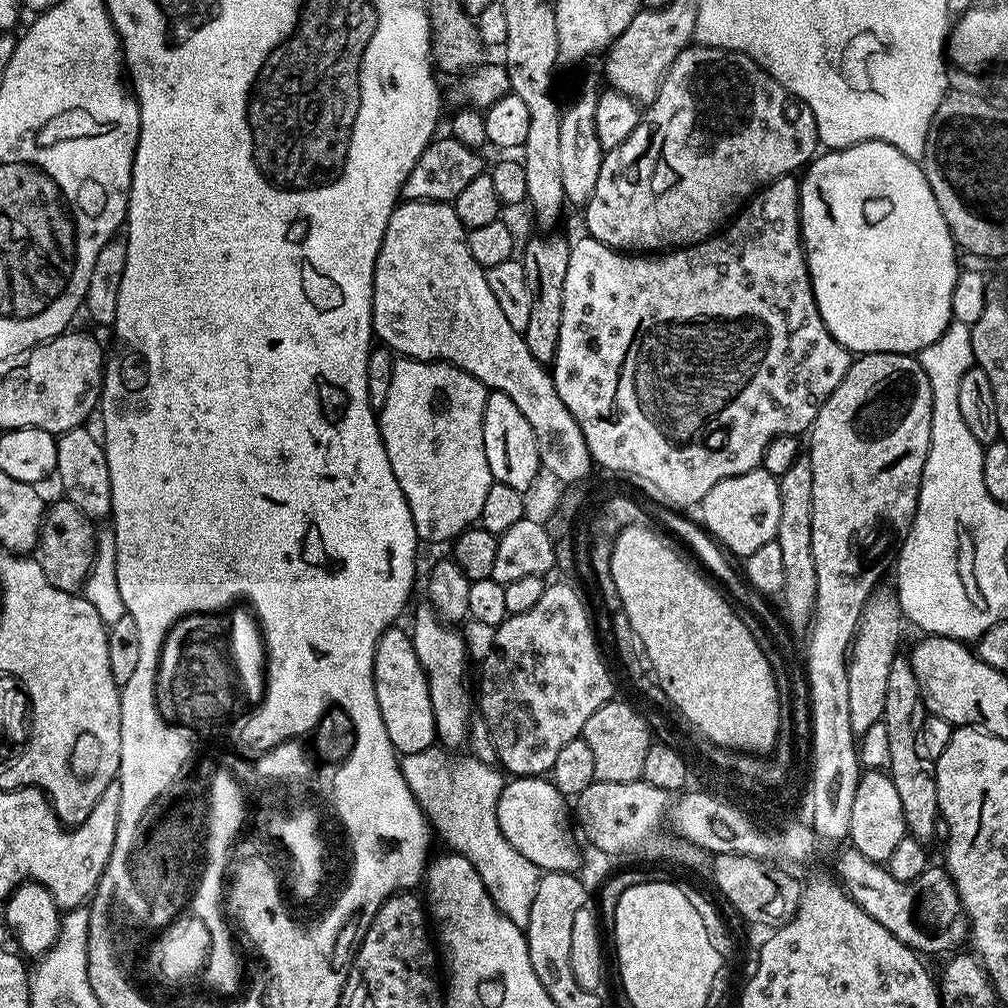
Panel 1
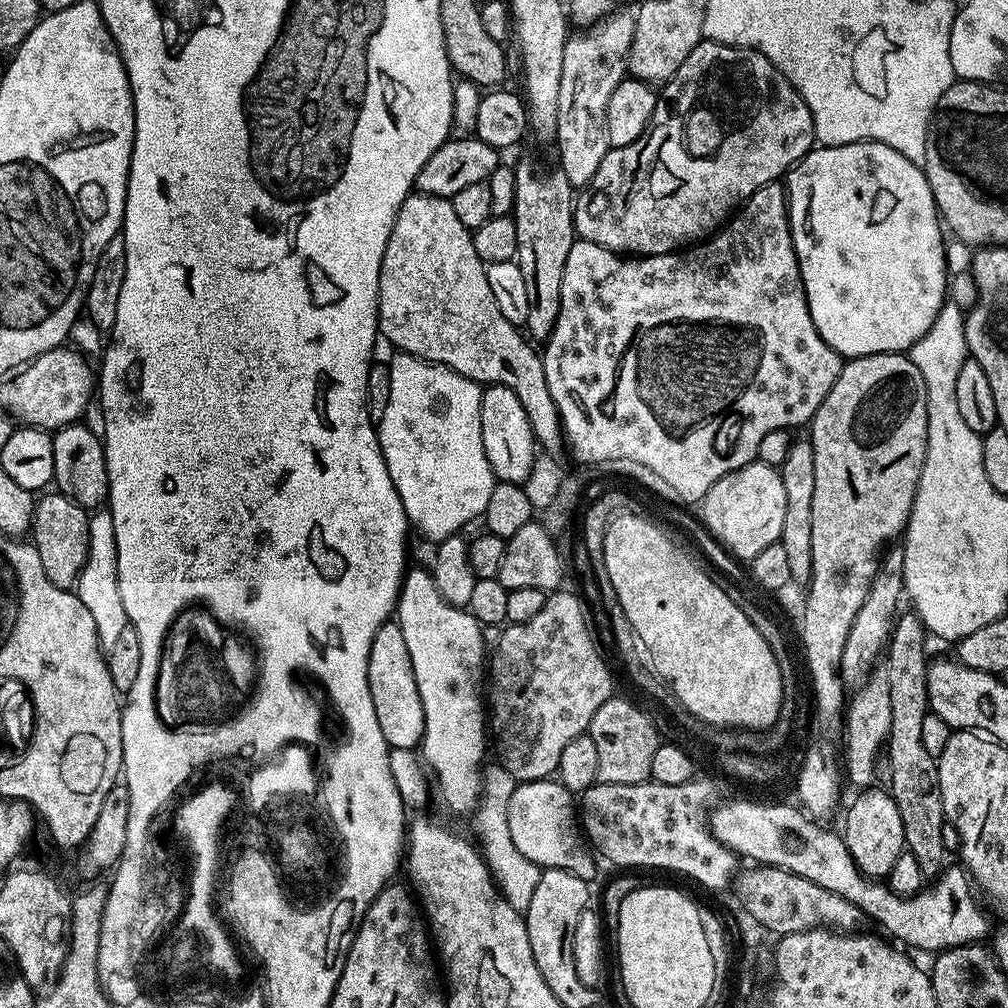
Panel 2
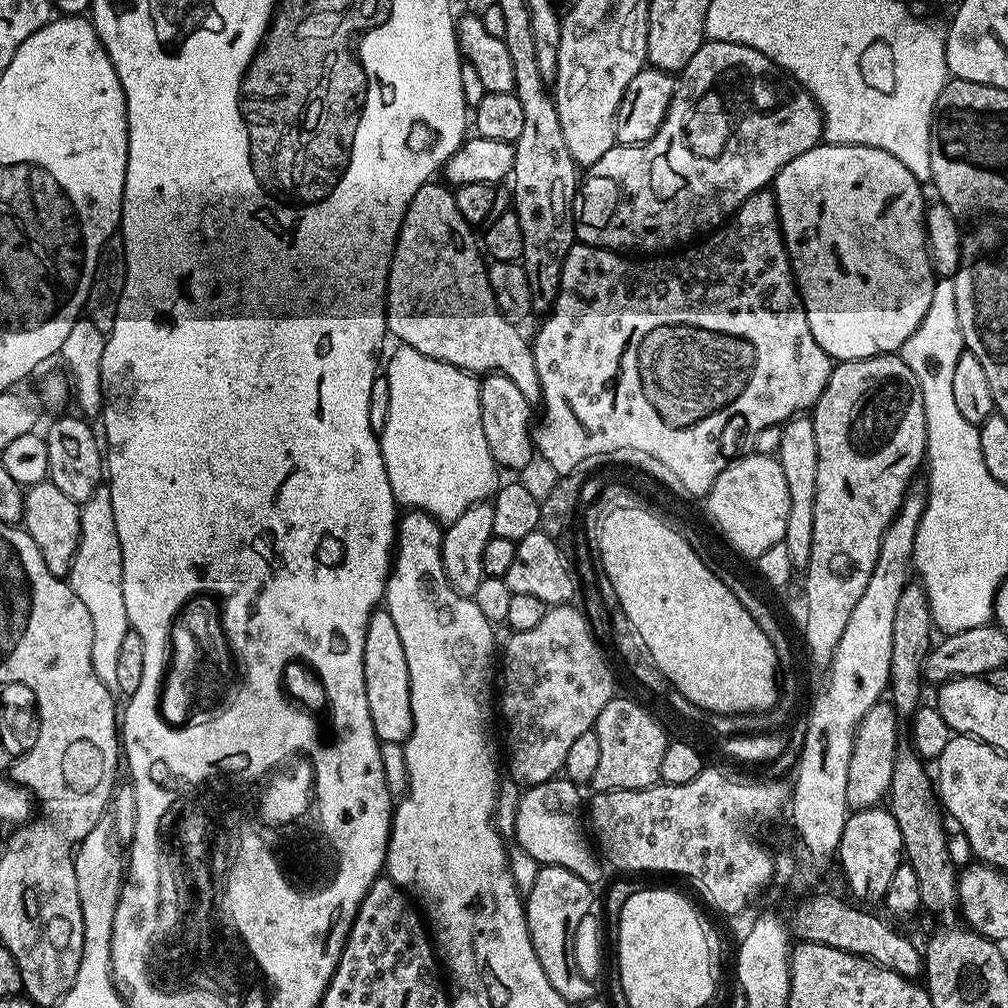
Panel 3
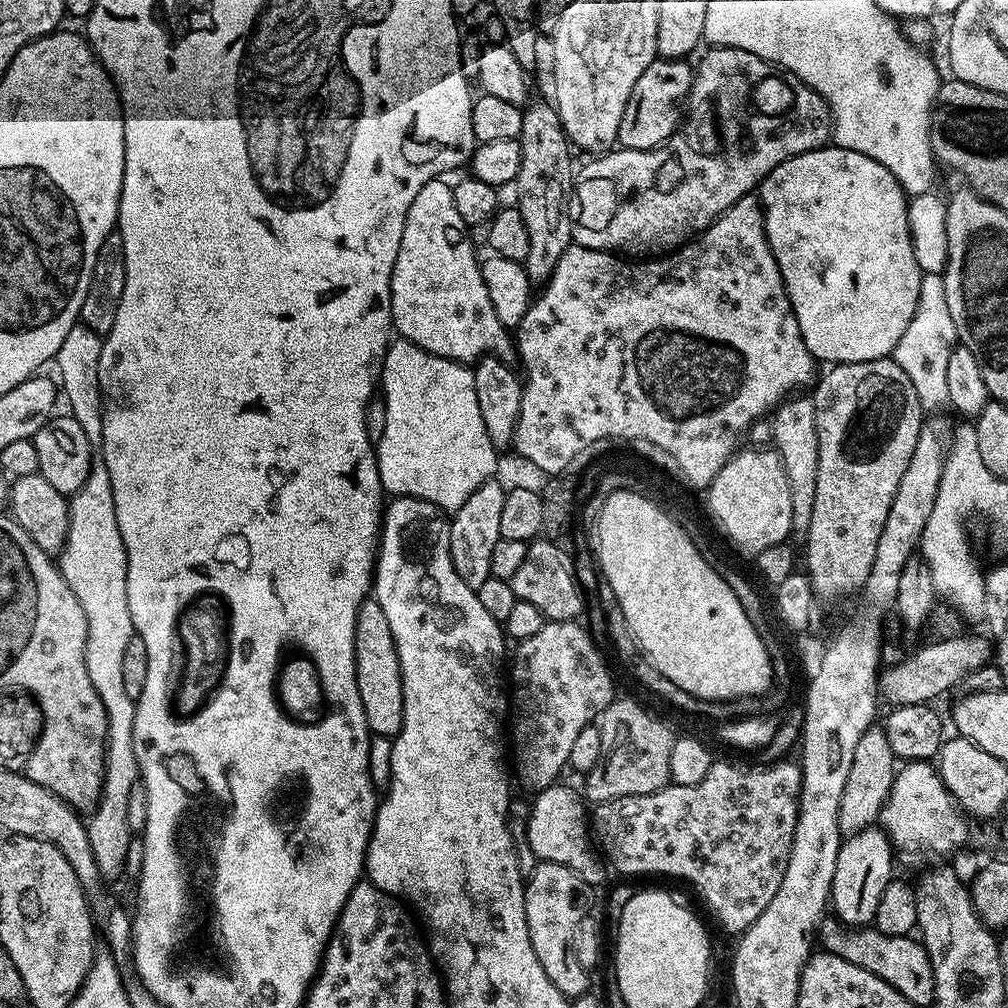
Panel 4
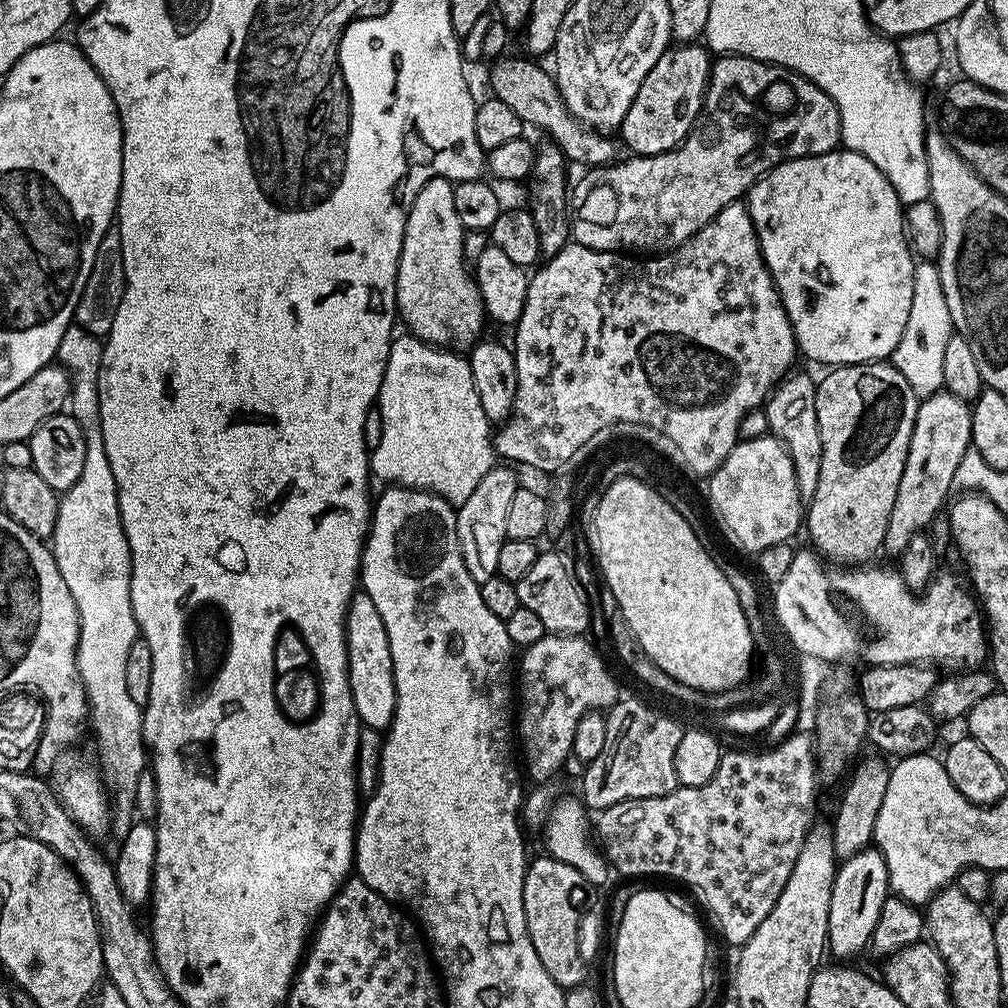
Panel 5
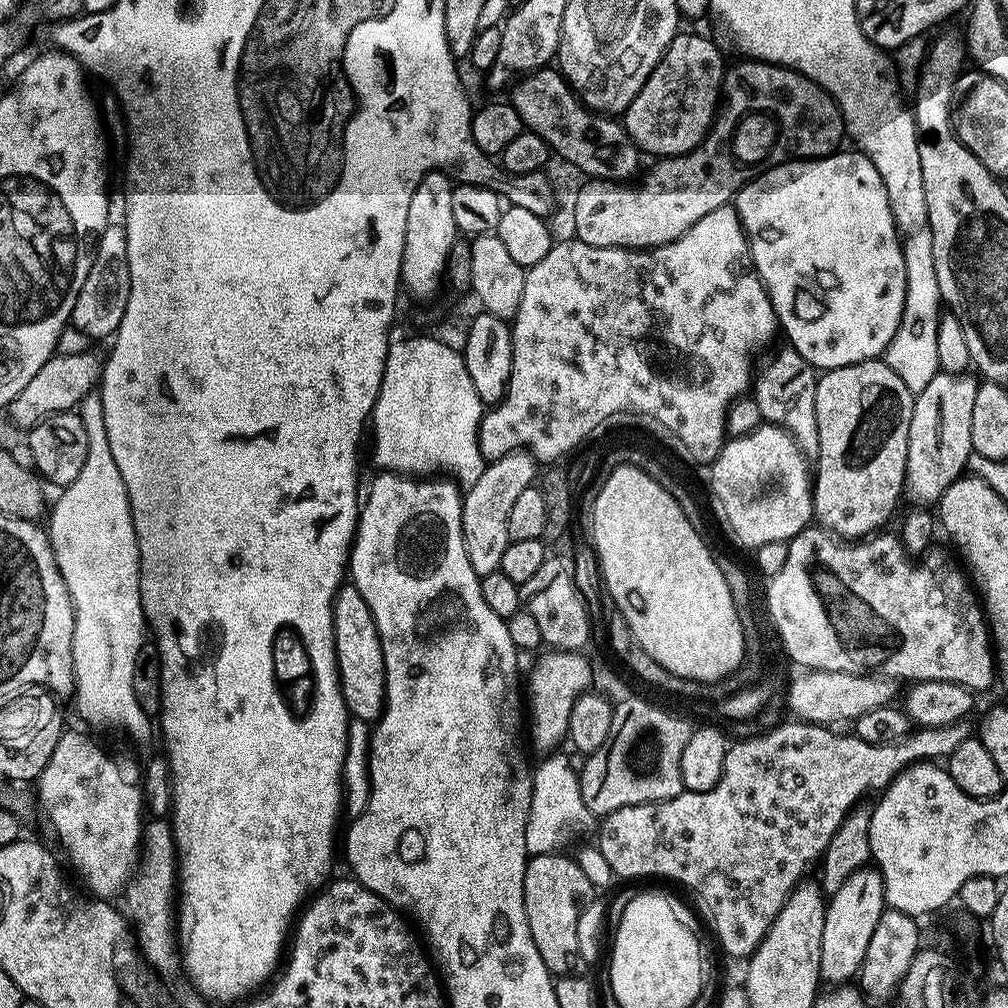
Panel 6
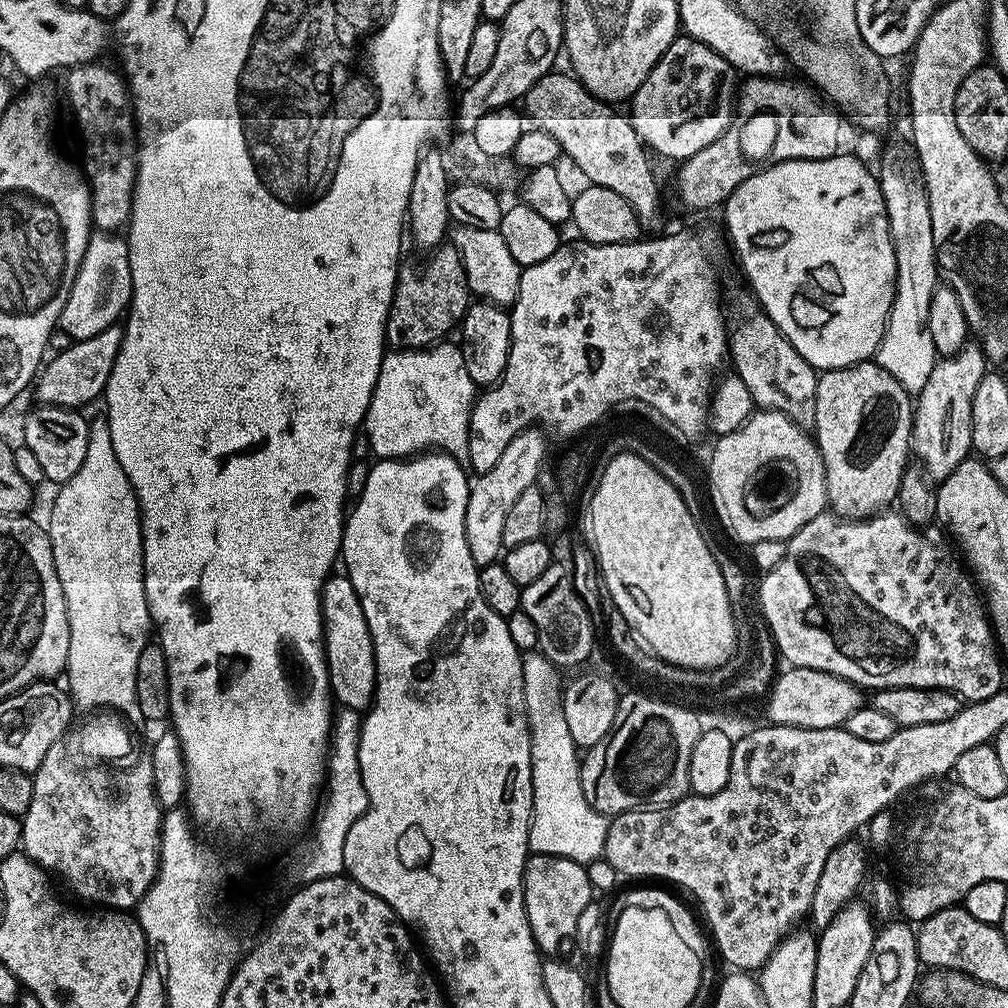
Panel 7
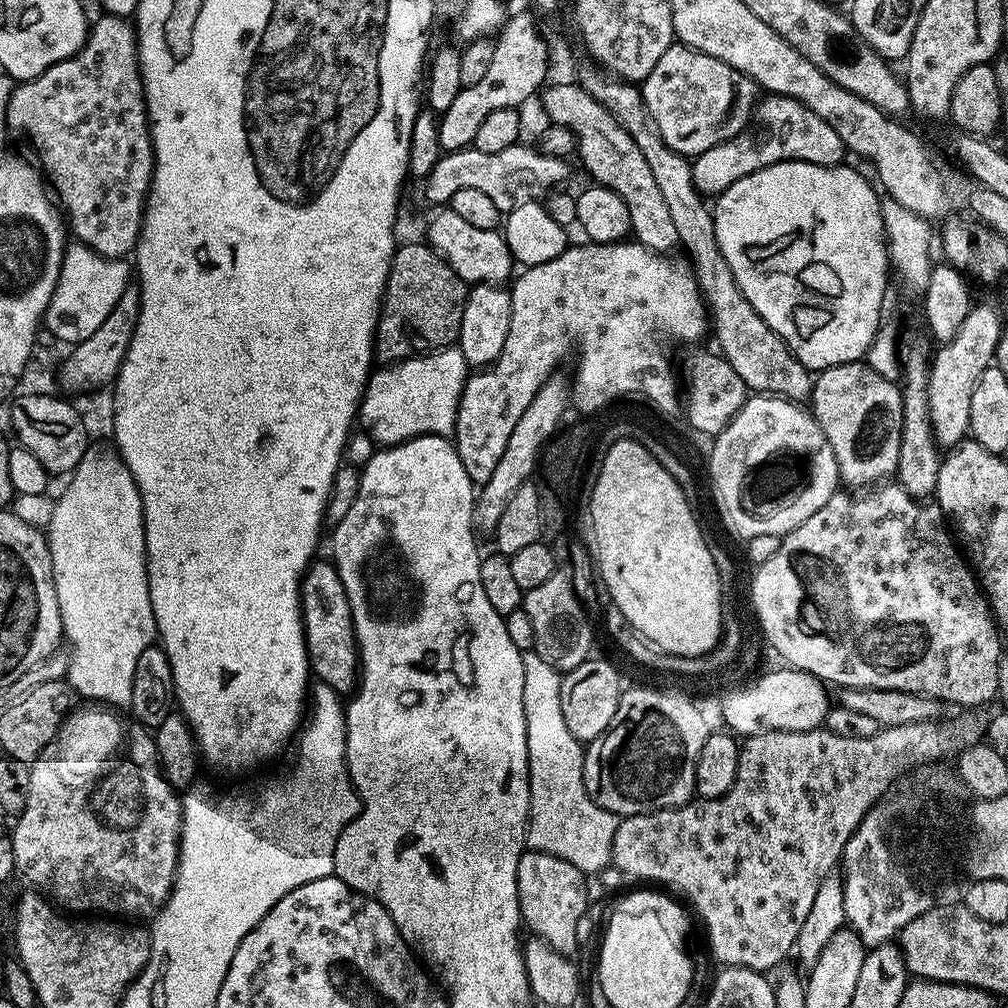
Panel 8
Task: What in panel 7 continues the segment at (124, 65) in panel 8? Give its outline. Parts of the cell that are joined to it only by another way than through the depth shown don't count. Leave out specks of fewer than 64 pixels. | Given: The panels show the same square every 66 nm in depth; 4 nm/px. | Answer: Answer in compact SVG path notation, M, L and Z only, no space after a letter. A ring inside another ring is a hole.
M93 62L78 64L67 69L64 80L64 96L72 107L76 128L80 131L80 144L84 147L82 171L92 193L92 223L101 232L115 233L127 225L132 214L132 195L136 185L136 154L134 151L134 117L132 95L128 93L128 81L115 67Z

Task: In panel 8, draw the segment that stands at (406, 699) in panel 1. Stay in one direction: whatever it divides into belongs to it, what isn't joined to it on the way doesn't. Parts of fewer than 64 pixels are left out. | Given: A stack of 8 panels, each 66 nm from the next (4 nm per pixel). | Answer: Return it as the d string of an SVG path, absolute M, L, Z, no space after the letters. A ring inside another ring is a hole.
M327 559L308 565L300 586L300 610L304 617L304 641L315 679L339 694L351 693L358 684L360 653L350 614L350 602L336 565Z

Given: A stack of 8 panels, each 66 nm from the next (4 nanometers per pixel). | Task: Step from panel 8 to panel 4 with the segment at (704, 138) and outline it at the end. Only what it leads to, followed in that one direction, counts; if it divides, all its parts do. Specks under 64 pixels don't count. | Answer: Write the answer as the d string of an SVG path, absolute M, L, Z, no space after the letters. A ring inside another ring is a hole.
M657 58L643 70L622 113L622 122L617 132L620 148L650 150L665 144L676 133L686 115L688 95L692 89L694 68L688 63L689 61L684 58L679 60Z

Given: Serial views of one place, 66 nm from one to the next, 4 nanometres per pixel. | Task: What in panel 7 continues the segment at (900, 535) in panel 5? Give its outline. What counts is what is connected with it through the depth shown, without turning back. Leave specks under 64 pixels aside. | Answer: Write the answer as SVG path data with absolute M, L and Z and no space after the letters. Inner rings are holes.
M966 346L958 354L937 359L926 386L922 386L915 397L910 446L915 459L924 465L933 481L939 482L954 474L956 467L969 459L973 451L971 413L974 410L974 390L978 390L978 382L982 382L989 368L983 348Z

